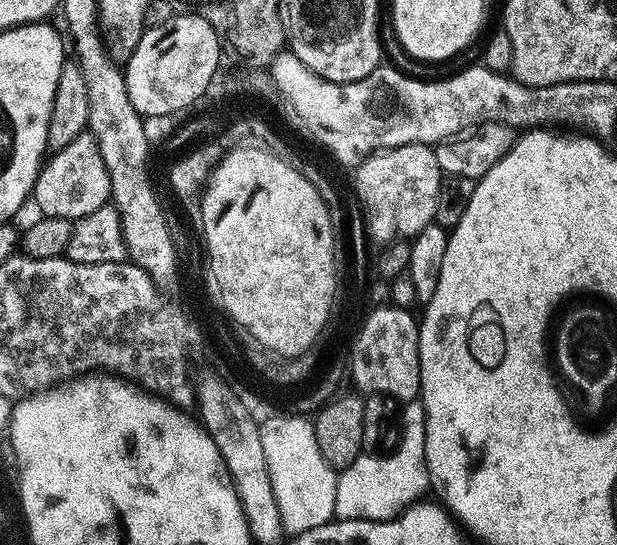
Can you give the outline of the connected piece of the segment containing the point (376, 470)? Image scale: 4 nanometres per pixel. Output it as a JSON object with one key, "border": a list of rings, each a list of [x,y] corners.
{"border":[[[362,454],[349,466],[343,469],[336,478],[336,514],[338,520],[393,520],[409,504],[413,503],[423,492],[429,491],[430,484],[424,481],[424,473],[416,464],[404,468],[404,464],[368,464],[368,454]]]}

